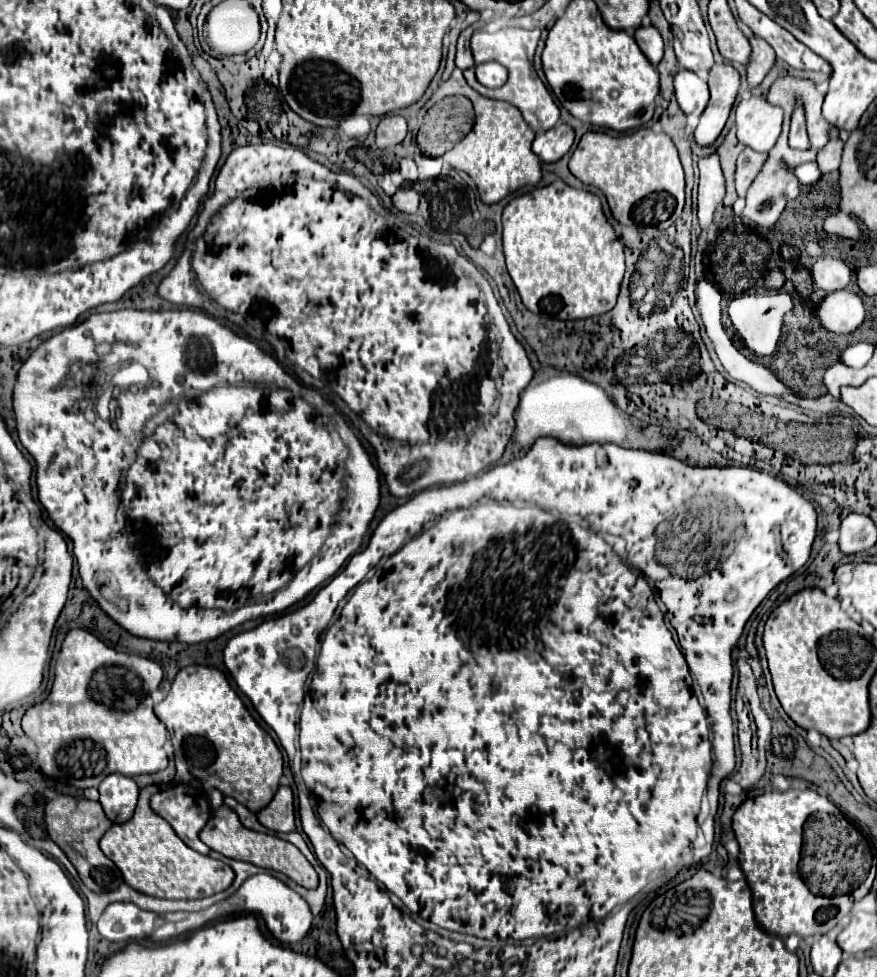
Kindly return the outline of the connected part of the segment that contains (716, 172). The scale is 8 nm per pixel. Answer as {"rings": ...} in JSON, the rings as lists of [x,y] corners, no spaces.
{"rings":[[[712,154],[698,164],[700,186],[698,186],[698,226],[702,230],[712,230],[714,212],[724,198],[724,178],[718,164],[718,154]]]}

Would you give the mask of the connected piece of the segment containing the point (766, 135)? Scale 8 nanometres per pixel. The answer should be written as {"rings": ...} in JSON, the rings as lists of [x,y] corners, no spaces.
{"rings":[[[750,96],[748,100],[742,100],[736,106],[736,128],[738,128],[738,138],[742,144],[750,146],[752,150],[758,152],[768,152],[774,142],[780,136],[780,128],[782,128],[782,110],[778,106],[772,106],[766,102],[766,98],[758,98],[758,96]]]}

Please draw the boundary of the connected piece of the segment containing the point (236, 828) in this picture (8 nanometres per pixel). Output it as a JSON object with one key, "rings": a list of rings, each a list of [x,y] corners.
{"rings":[[[220,806],[212,812],[210,820],[206,822],[206,826],[200,832],[200,838],[208,848],[212,848],[212,850],[216,850],[228,858],[244,860],[244,862],[256,864],[260,868],[282,872],[290,880],[294,880],[296,884],[300,884],[304,888],[316,888],[318,886],[316,870],[312,868],[312,864],[306,860],[306,856],[294,844],[280,840],[278,836],[270,836],[270,834],[262,834],[262,832],[254,832],[254,830],[244,828],[242,822],[238,820],[236,812],[230,810],[228,806]]]}

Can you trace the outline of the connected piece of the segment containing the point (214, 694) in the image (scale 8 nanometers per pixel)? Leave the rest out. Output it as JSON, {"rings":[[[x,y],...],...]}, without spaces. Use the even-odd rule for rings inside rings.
{"rings":[[[208,666],[182,668],[174,678],[168,696],[154,706],[154,712],[166,724],[174,746],[176,784],[192,784],[204,790],[218,788],[224,796],[238,800],[252,812],[260,812],[272,800],[282,776],[282,752],[270,734],[256,724],[220,670]]]}

